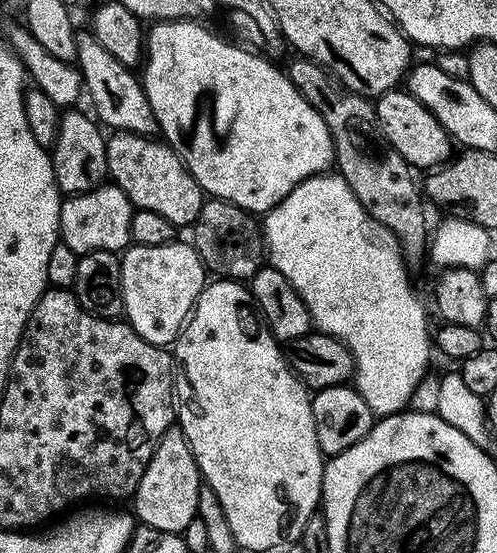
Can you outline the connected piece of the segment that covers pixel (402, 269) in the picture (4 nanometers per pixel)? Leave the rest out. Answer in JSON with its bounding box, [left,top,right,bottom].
[261,171,433,417]

